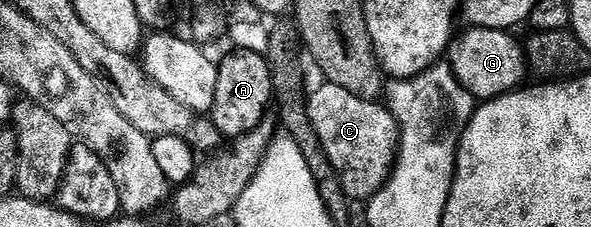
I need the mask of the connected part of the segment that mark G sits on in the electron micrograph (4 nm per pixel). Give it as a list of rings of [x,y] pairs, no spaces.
[[[474,28],[457,39],[452,50],[454,77],[476,100],[489,100],[512,94],[525,83],[522,81],[528,75],[528,59],[523,43],[518,43],[514,36],[504,30]]]

